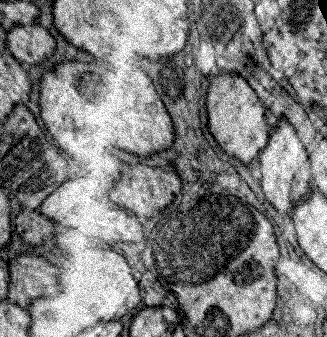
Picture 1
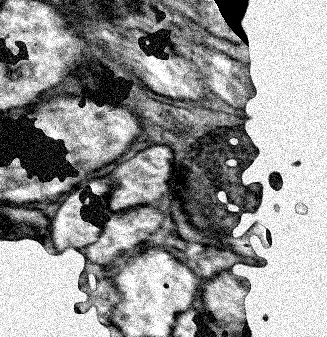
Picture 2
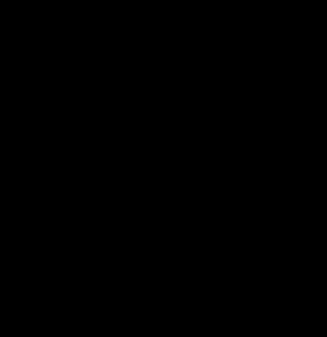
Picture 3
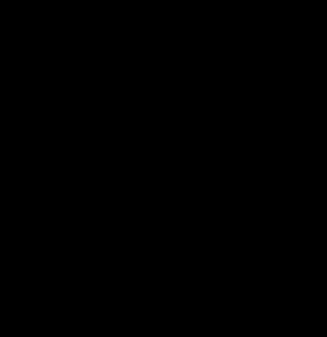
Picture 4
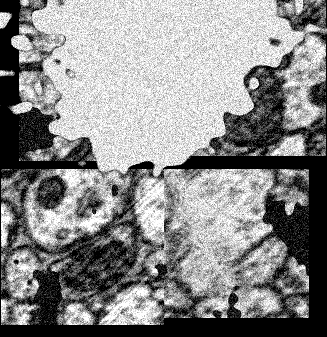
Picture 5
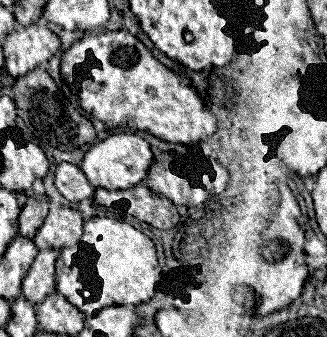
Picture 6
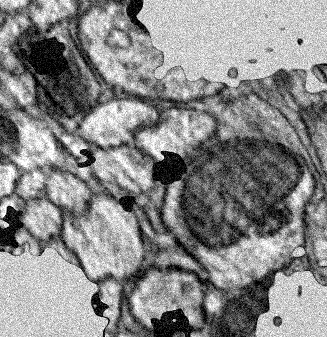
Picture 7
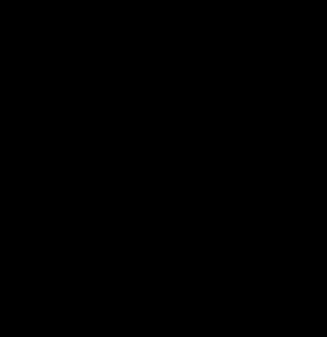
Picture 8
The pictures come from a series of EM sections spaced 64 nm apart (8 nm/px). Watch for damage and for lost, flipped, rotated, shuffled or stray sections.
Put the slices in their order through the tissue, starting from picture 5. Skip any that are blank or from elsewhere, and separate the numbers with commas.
5, 6, 1, 2, 7

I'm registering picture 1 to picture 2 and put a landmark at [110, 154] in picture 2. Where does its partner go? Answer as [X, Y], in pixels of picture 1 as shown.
[139, 148]

